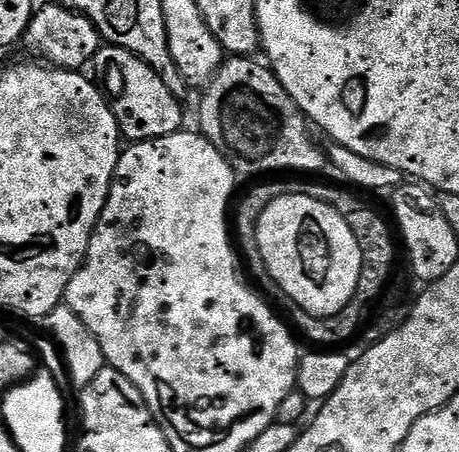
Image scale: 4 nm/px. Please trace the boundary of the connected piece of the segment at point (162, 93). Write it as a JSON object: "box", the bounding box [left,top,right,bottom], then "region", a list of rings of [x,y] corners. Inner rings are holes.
{"box":[92,45,183,143],"region":[[[103,45],[94,55],[92,70],[98,73],[97,81],[116,116],[119,135],[127,143],[147,142],[153,138],[177,134],[183,129],[183,103],[172,96],[168,84],[164,84],[164,80],[160,80],[154,69],[137,54],[119,46]]]}

